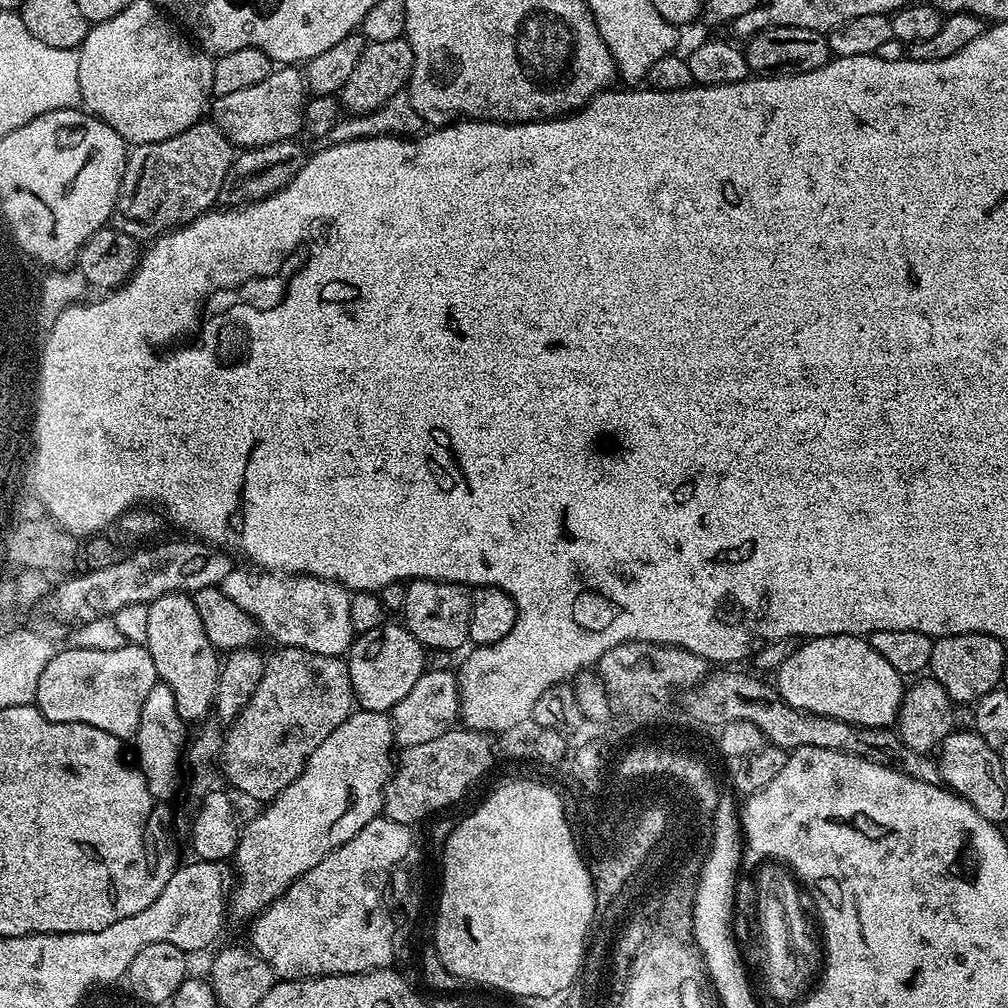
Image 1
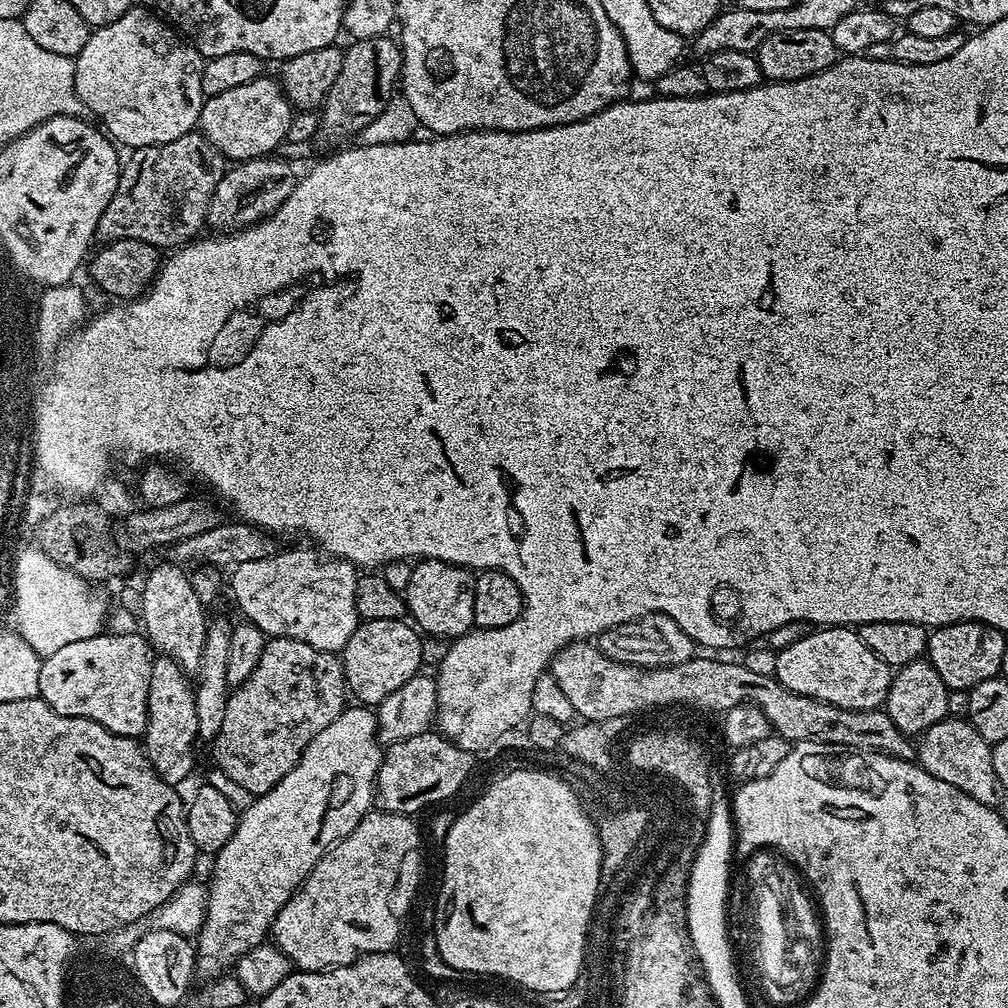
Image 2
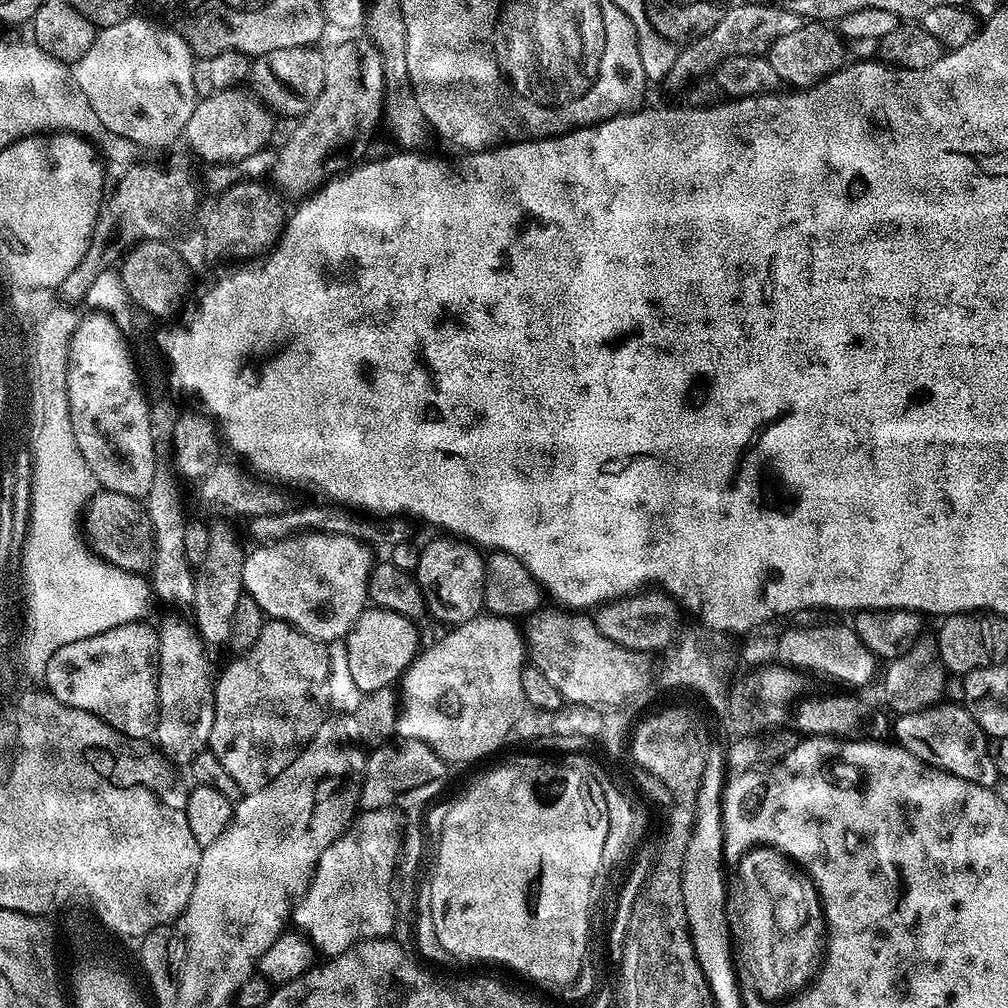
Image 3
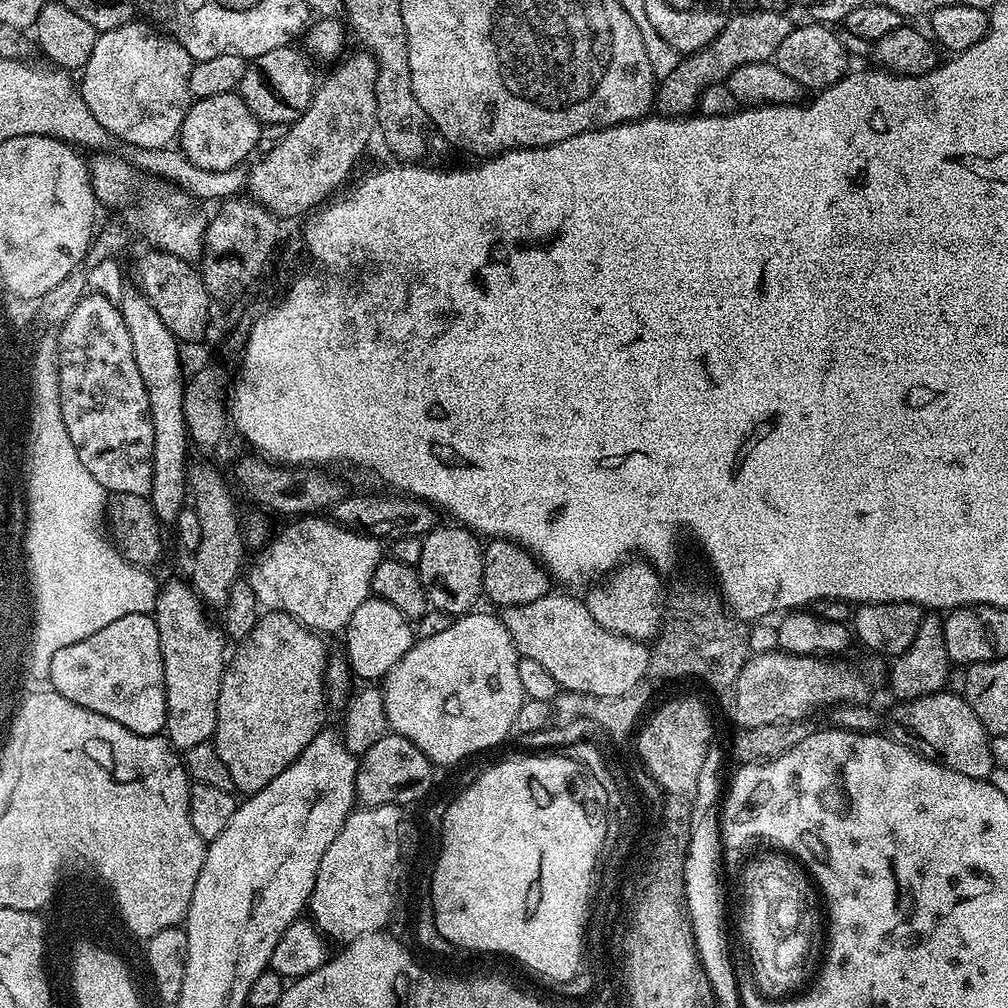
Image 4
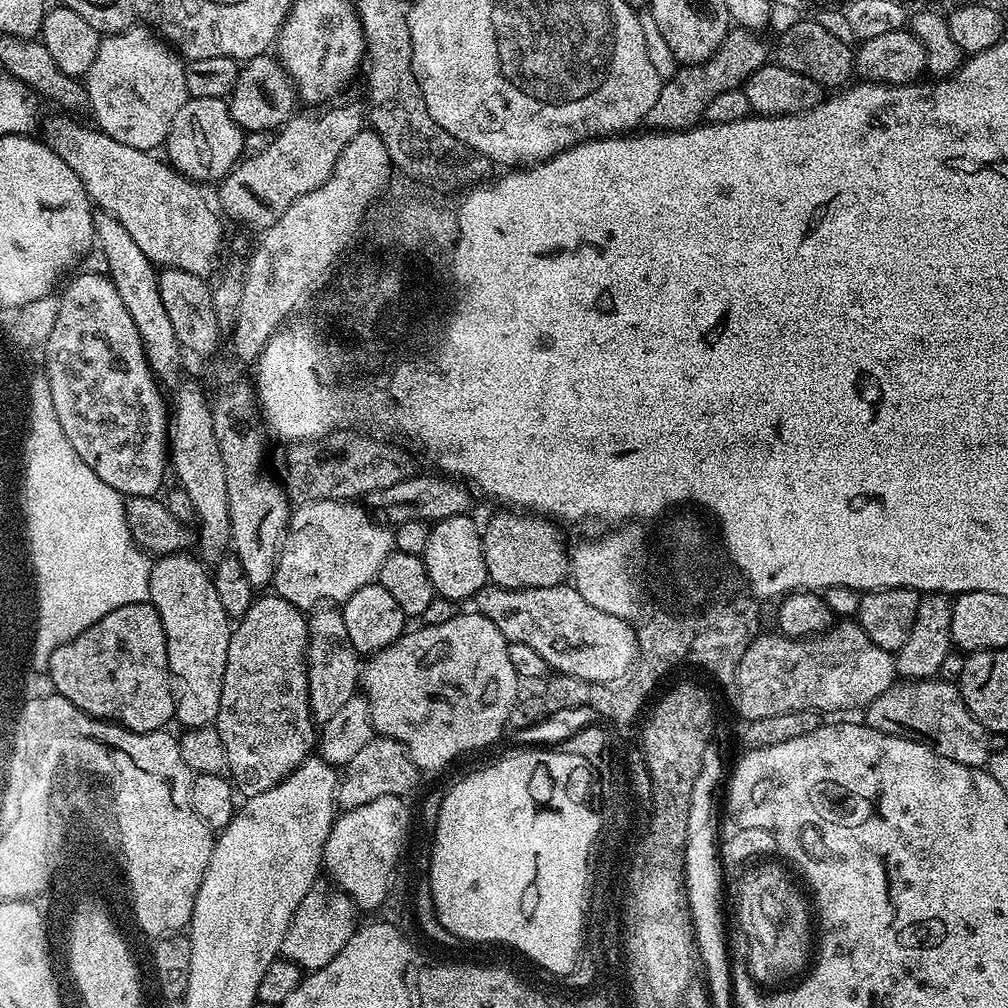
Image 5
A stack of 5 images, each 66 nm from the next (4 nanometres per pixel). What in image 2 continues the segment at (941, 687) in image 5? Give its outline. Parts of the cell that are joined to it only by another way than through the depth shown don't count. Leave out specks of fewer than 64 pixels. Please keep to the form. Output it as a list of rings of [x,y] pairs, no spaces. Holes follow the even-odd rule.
[[[945,718],[934,726],[930,726],[918,740],[918,763],[934,778],[942,778],[942,782],[950,782],[950,786],[958,786],[970,798],[983,804],[999,805],[1005,799],[1006,791],[994,770],[992,747],[967,718],[953,720]]]

